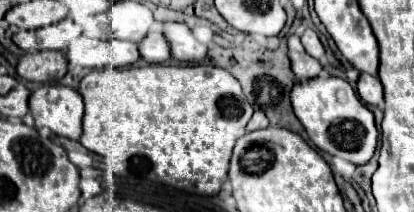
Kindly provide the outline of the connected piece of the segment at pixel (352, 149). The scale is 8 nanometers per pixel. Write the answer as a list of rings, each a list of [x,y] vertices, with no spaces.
[[[316,76],[296,82],[290,100],[294,114],[318,150],[340,156],[352,164],[366,164],[372,158],[378,140],[374,114],[356,98],[352,86],[346,80],[338,76]]]

